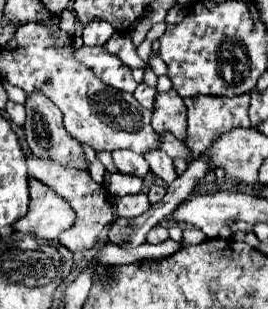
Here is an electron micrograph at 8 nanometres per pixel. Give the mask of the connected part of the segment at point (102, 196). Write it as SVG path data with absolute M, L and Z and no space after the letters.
M33 155L27 157L27 167L29 167L29 175L41 183L45 183L47 187L51 187L53 191L57 191L57 195L61 195L75 211L75 223L73 227L69 227L67 231L63 231L59 235L59 241L69 249L69 251L91 251L97 243L99 233L103 231L103 227L107 227L109 223L113 223L113 207L107 203L107 189L105 185L97 185L91 175L87 171L71 171L67 167L57 165L53 159L37 159Z

